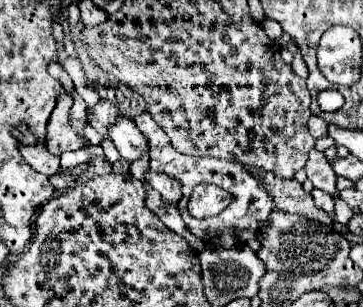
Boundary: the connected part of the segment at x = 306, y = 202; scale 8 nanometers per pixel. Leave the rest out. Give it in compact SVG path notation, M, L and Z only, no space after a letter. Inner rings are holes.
M249 169L253 175L257 175L257 179L263 179L265 183L265 189L273 195L273 201L275 201L275 207L279 211L285 211L285 213L297 213L297 215L303 215L307 219L313 219L313 221L319 221L323 225L329 225L329 227L335 227L339 229L341 235L347 235L347 227L337 227L337 223L325 213L321 211L319 207L315 207L313 203L313 197L309 193L303 191L303 187L295 181L295 179L279 179L275 177L273 173L265 173L261 177L261 169Z

